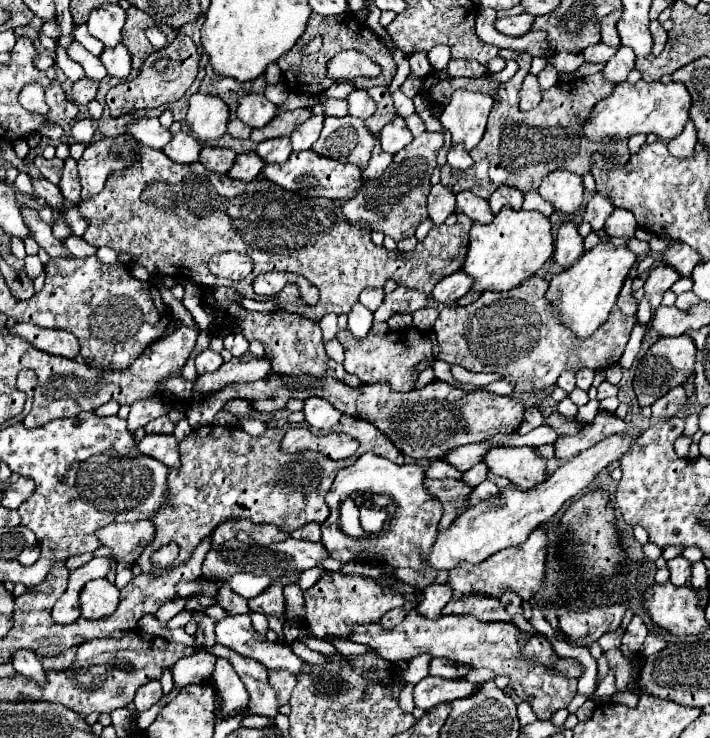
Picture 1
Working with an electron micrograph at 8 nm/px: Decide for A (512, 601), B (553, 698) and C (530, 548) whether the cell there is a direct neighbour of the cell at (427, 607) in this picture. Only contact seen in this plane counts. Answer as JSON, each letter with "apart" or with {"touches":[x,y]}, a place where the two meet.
{"A":"apart","B":{"touches":[425,616]},"C":{"touches":[452,589]}}

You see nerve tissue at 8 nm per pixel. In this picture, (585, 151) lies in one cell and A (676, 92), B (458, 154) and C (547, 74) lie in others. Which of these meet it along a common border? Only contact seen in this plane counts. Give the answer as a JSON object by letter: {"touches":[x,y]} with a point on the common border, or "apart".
{"A":{"touches":[587,118]},"B":{"touches":[461,170]},"C":{"touches":[551,87]}}

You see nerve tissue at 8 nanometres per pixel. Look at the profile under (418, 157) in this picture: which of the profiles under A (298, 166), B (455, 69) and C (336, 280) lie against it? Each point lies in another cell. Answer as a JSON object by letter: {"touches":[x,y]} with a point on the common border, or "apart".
{"A":{"touches":[357,190]},"B":"apart","C":{"touches":[350,223]}}

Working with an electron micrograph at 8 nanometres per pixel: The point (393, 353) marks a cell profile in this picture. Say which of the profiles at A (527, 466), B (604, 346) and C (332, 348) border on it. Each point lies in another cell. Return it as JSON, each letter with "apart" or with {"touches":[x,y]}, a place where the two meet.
{"A":"apart","B":{"touches":[431,345]},"C":{"touches":[343,348]}}

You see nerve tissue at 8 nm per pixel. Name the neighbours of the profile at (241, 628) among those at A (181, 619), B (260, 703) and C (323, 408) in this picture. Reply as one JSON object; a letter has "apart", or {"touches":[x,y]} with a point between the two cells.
{"A":"apart","B":{"touches":[244,655]},"C":"apart"}

